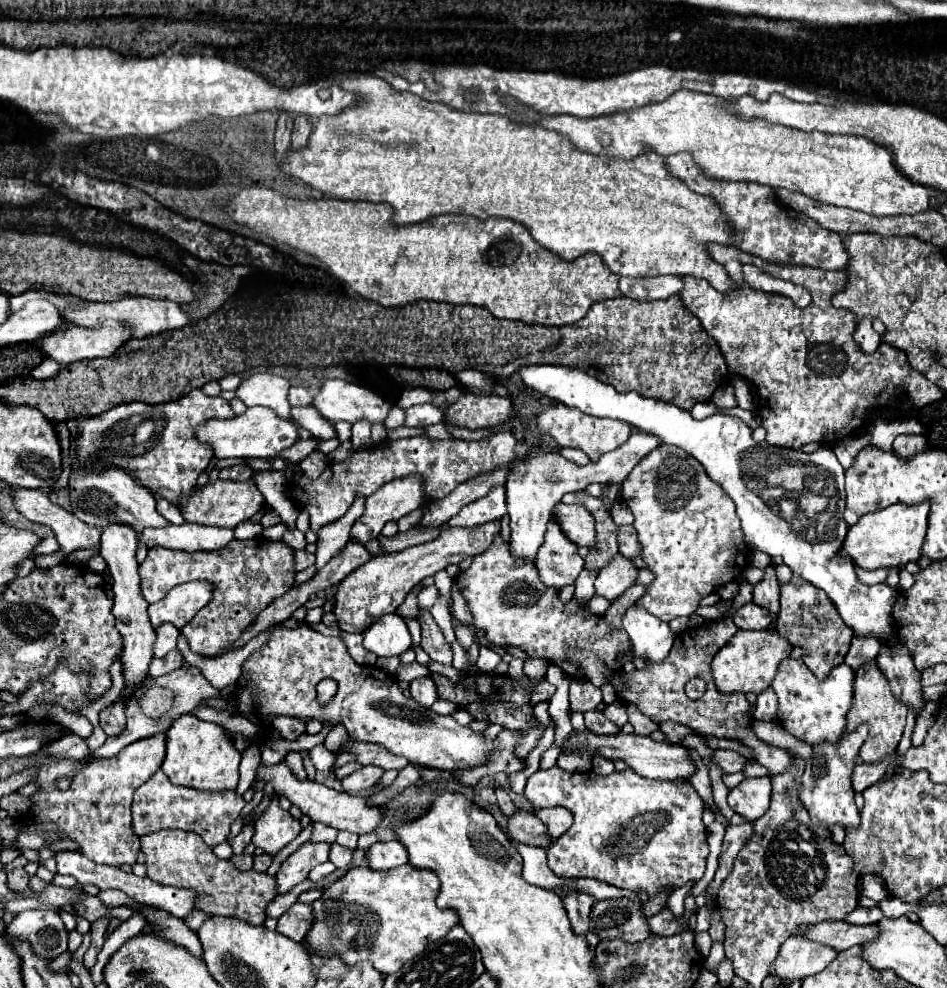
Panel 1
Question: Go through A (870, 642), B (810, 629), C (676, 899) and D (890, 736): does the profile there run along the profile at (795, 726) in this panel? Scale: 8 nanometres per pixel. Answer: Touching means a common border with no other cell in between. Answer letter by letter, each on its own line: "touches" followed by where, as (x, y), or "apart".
A: touches (849, 665)
B: touches (814, 674)
C: apart
D: touches (851, 699)

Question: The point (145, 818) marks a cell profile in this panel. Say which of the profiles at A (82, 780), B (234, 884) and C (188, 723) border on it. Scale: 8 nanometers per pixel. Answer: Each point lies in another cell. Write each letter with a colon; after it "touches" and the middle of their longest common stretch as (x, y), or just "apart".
A: touches (132, 800)
B: touches (180, 830)
C: touches (192, 788)

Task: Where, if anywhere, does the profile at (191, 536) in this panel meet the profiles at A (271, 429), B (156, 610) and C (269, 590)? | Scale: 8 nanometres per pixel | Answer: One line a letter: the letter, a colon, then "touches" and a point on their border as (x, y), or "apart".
A: apart
B: apart
C: touches (191, 552)

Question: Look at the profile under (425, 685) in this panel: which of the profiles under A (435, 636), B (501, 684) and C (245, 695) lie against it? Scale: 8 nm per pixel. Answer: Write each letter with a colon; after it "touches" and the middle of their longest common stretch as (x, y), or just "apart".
A: apart
B: touches (434, 685)
C: touches (419, 702)

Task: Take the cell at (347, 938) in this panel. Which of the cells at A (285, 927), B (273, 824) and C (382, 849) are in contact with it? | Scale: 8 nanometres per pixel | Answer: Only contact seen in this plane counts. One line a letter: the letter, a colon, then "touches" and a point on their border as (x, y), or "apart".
A: touches (313, 922)
B: apart
C: touches (388, 868)

